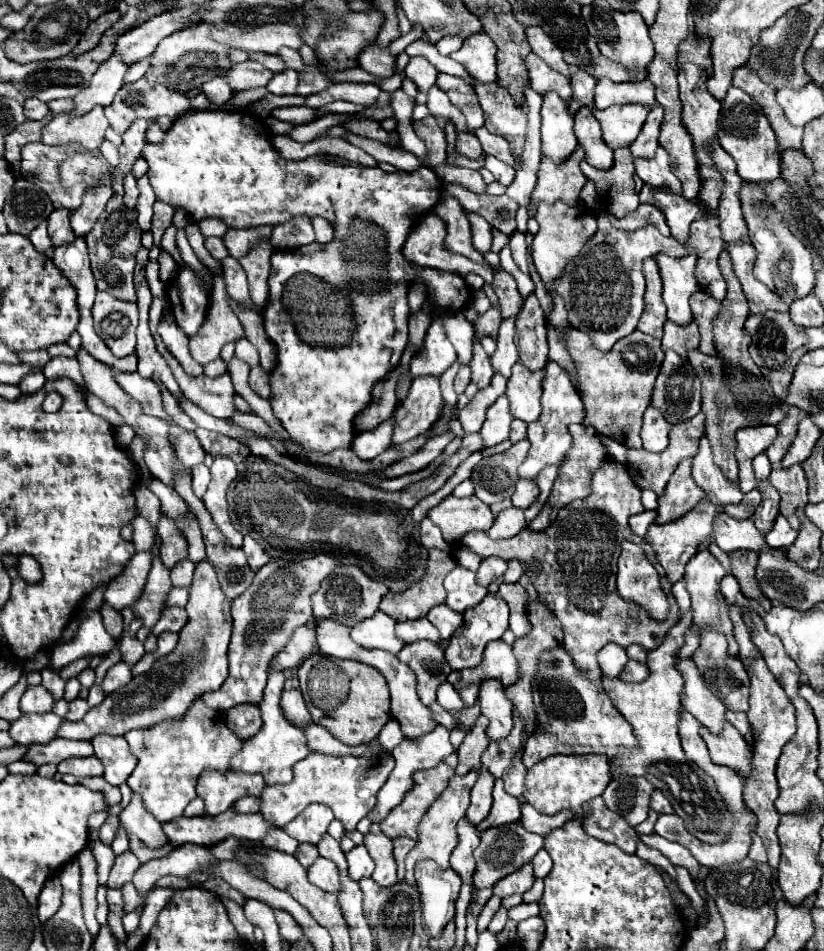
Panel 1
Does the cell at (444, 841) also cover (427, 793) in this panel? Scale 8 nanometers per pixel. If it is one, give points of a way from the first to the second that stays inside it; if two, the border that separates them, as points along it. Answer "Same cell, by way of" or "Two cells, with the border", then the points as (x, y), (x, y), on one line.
Two cells, with the border (416, 841), (418, 839), (418, 826), (424, 814), (426, 814), (426, 810), (448, 787), (450, 778), (455, 773)

